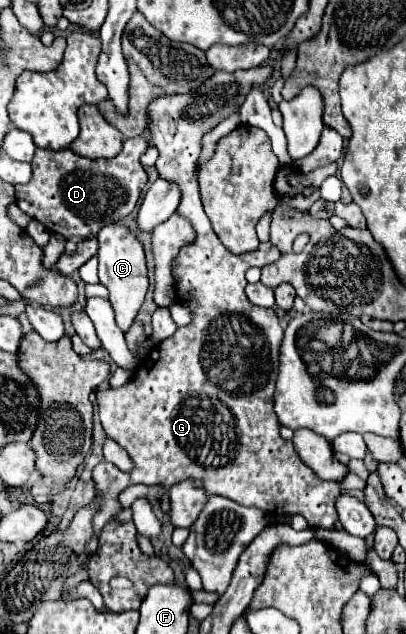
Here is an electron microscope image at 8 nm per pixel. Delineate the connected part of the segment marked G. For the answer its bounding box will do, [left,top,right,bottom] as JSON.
[93,59,341,537]

